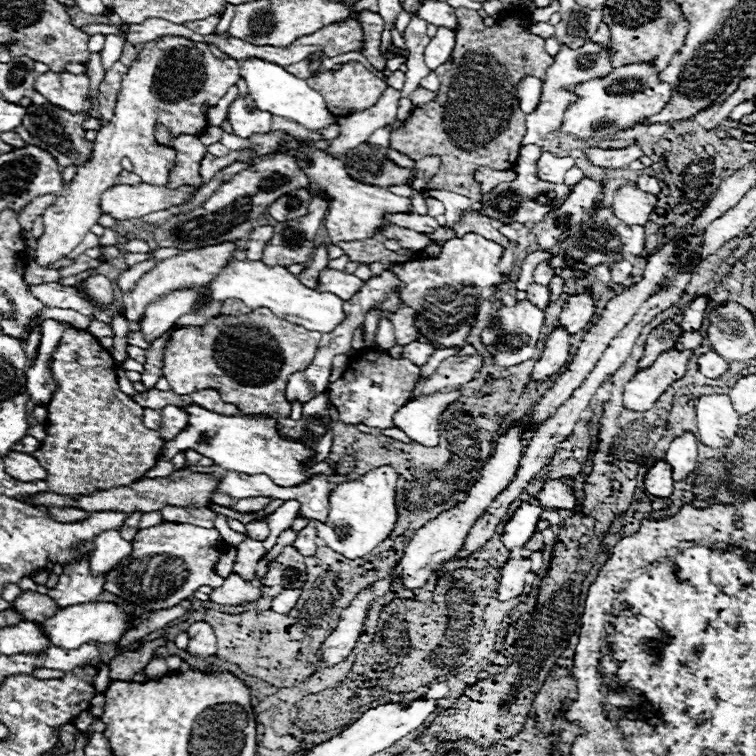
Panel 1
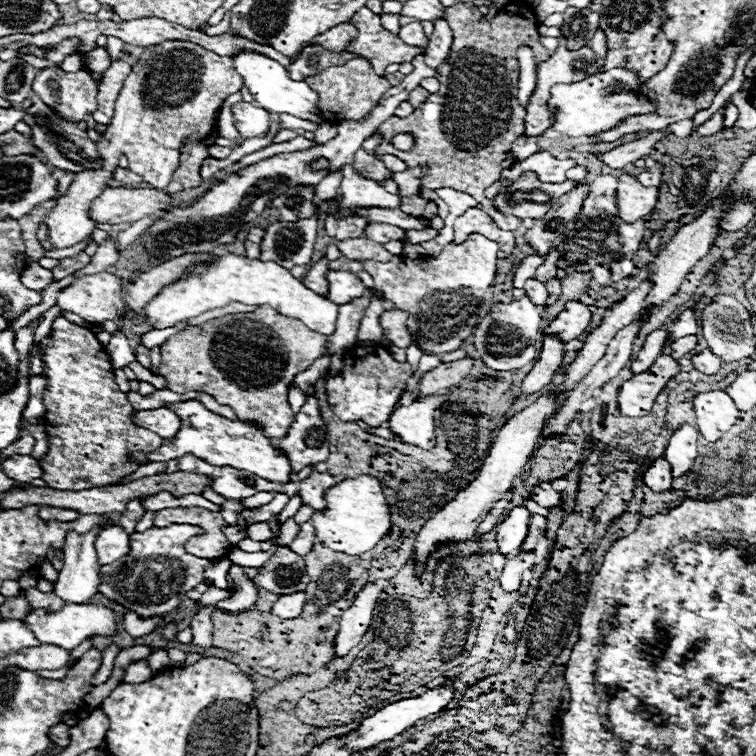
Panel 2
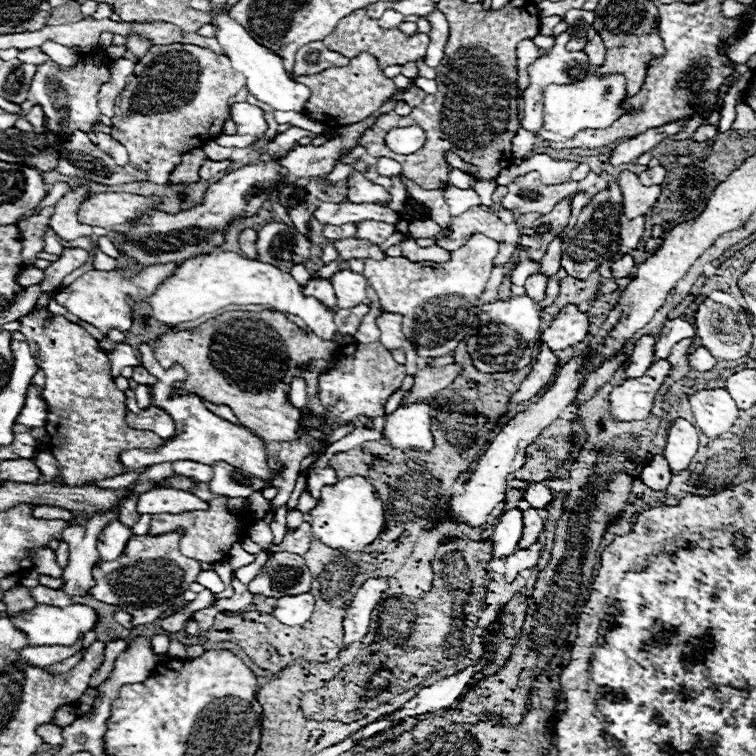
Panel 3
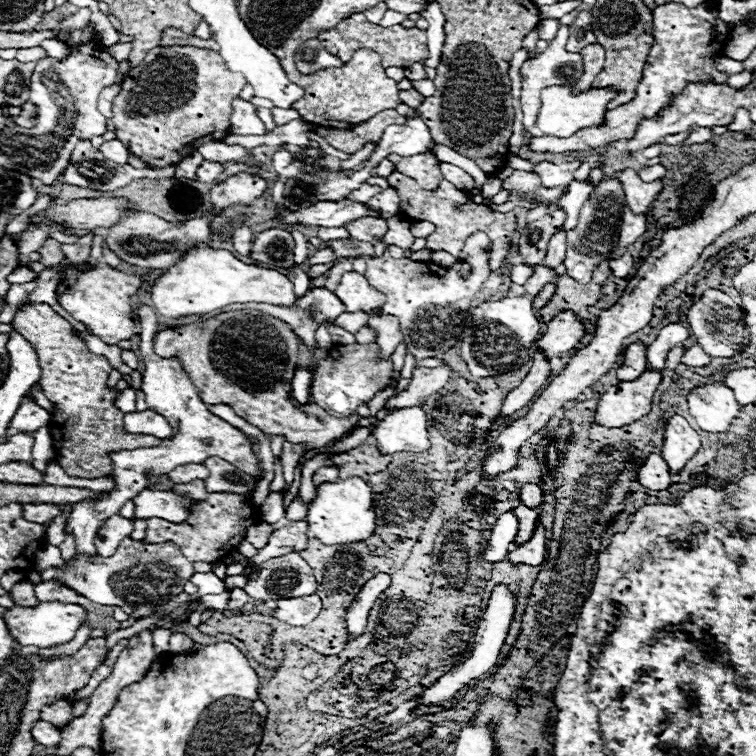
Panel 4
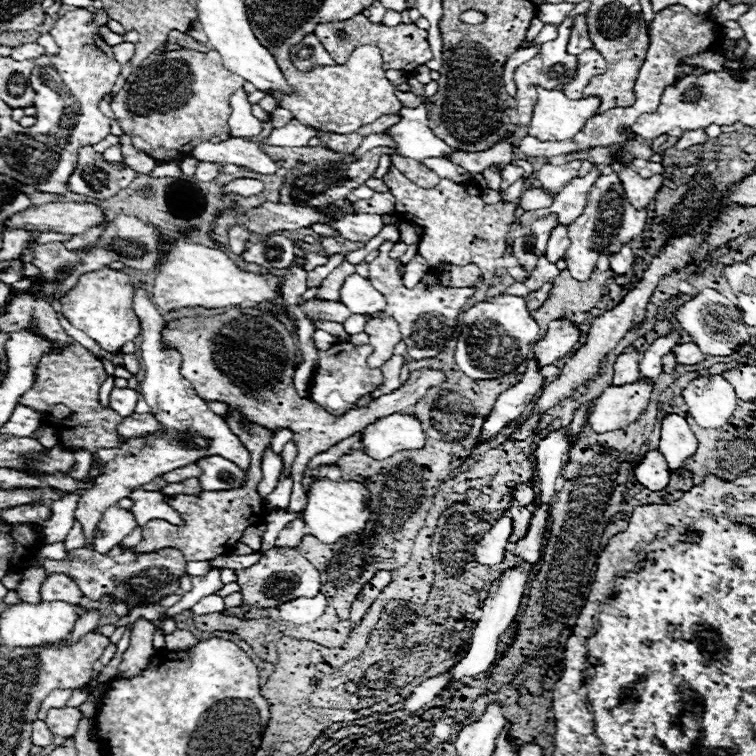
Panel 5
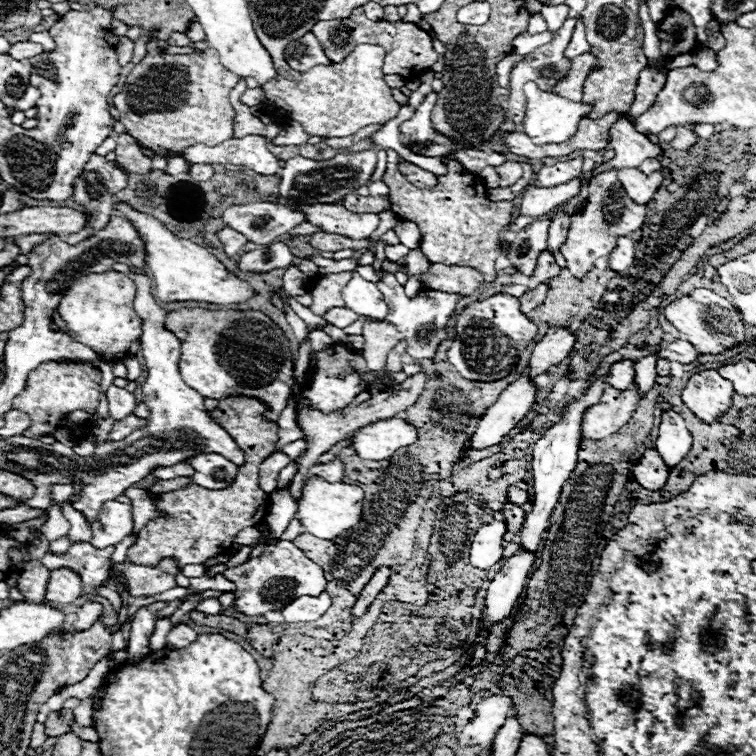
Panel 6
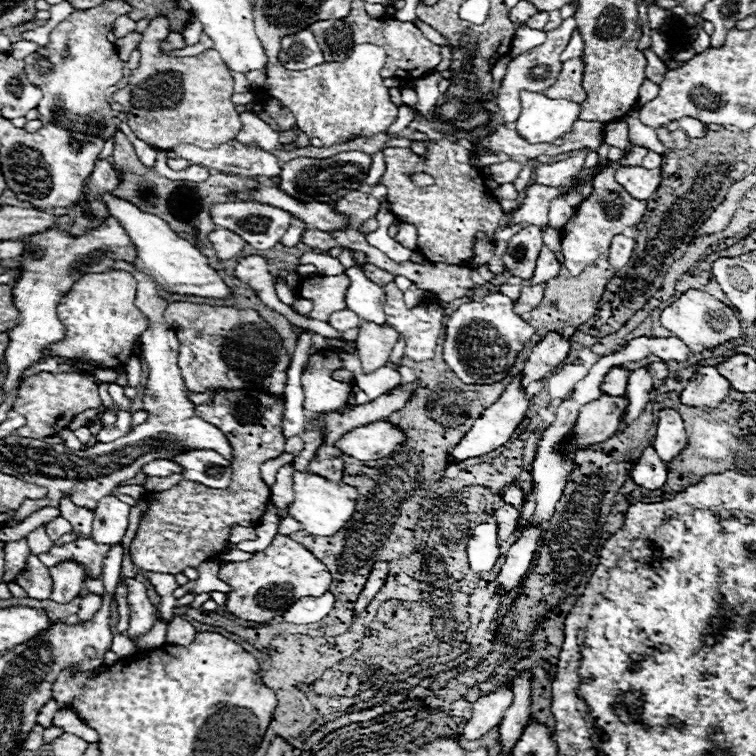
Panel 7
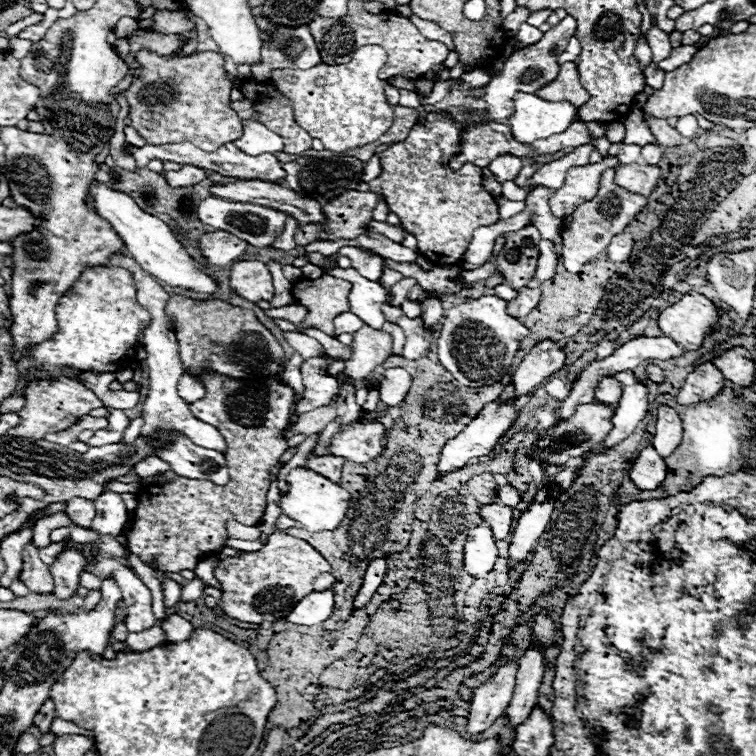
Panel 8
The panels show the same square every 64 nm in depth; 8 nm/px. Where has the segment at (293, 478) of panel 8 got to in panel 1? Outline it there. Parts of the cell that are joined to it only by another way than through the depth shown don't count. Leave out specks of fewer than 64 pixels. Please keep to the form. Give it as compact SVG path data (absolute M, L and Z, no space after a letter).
M380 466L358 480L338 484L328 500L330 500L330 514L326 524L316 524L318 538L324 546L340 552L348 560L364 558L370 554L380 542L384 542L398 524L398 510L396 510L396 482L398 474L390 466Z

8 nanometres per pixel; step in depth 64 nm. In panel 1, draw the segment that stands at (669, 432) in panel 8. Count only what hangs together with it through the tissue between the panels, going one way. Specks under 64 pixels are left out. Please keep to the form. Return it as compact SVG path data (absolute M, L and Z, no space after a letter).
M684 434L670 444L664 460L672 466L674 482L688 478L688 474L696 468L696 444L698 440L694 434Z

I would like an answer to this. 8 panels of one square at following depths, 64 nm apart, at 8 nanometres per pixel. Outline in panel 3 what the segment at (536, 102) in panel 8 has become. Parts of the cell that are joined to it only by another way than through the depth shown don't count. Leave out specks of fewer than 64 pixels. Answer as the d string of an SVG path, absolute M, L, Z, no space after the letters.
M606 74L606 76L588 76L586 80L574 84L550 84L544 90L544 130L556 132L564 138L574 138L580 130L600 130L612 126L620 116L626 114L622 104L626 102L626 78L622 74Z

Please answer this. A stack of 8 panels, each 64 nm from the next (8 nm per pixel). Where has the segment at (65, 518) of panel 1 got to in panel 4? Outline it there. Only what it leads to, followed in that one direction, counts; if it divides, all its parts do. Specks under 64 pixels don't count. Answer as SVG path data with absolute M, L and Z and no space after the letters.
M28 504L24 506L24 518L32 522L50 522L60 516L62 510L54 504Z

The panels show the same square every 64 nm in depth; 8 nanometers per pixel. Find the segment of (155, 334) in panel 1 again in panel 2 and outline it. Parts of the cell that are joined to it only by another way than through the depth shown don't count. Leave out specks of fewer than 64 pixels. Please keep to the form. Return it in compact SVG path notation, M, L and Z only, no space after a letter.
M226 254L220 260L216 260L208 268L194 268L196 276L186 276L184 280L178 280L176 284L170 284L160 292L160 296L152 298L152 302L144 308L146 318L150 326L156 330L170 328L176 322L196 318L202 312L222 308L228 302L242 302L248 306L270 306L278 314L298 318L304 326L308 326L314 332L320 332L324 336L334 332L336 318L338 318L338 304L328 300L326 296L320 296L306 288L298 278L290 274L290 270L274 264L274 262L262 262L262 260L248 260L244 256Z

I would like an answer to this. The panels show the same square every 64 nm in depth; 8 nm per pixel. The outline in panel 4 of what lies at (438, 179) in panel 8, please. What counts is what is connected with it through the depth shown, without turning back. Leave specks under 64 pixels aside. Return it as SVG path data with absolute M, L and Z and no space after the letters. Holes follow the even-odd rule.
M400 172L390 174L388 182L390 182L390 186L396 186L398 192L400 192L400 202L402 202L400 212L404 216L408 216L412 220L428 220L436 226L436 232L426 238L426 248L446 250L454 258L458 258L460 250L464 248L466 238L474 232L484 232L492 240L490 270L498 270L504 264L506 254L512 248L512 234L516 232L516 216L512 212L500 214L500 212L488 210L484 204L472 204L472 202L462 204L464 202L464 192L454 188L454 184L450 184L450 182L440 182L440 186L436 190L423 190L414 180ZM456 204L462 204L462 206L456 208Z

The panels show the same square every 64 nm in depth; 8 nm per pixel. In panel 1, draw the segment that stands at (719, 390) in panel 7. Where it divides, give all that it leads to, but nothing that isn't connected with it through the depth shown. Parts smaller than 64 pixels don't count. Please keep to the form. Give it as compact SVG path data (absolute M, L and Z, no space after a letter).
M724 394L700 396L696 400L698 440L708 448L722 448L736 436L738 412L732 408L730 398Z

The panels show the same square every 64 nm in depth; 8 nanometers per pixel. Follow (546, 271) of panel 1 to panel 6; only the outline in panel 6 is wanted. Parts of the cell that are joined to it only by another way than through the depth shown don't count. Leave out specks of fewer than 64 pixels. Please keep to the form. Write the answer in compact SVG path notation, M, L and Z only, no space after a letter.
M562 214L562 216L550 216L552 224L550 224L550 236L548 236L548 250L560 250L562 244L566 242L566 232L570 226L570 216Z

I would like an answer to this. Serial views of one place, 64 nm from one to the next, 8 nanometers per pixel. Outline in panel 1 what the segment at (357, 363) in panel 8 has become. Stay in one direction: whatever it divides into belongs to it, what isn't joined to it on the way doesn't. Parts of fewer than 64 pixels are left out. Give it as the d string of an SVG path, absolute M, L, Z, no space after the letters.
M402 306L396 312L386 312L386 316L392 320L394 324L394 336L396 336L396 344L406 346L414 340L420 338L420 330L416 328L416 312L408 306Z

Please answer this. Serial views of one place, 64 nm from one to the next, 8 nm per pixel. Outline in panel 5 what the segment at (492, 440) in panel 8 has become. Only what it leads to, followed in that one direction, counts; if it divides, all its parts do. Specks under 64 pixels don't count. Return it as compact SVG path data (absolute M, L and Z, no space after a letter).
M532 358L528 362L528 370L524 372L520 384L508 388L508 392L502 392L498 396L498 402L496 402L492 414L488 416L488 422L484 422L484 426L482 426L480 442L498 434L500 428L504 428L504 426L508 426L508 422L516 420L524 412L524 408L536 398L536 394L540 392L542 386L544 386L544 378L540 374L536 358Z

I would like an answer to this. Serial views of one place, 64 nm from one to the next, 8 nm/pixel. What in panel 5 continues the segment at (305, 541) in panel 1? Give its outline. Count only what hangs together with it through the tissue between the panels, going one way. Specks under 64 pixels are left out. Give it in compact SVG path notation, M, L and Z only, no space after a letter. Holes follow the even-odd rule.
M296 518L296 520L288 522L288 524L280 530L274 548L298 548L304 536L306 536L306 534L304 534L304 522L302 522L300 518ZM254 552L254 554L250 555L222 555L218 556L218 558L215 558L214 560L210 560L209 564L212 567L217 567L220 569L230 568L239 570L254 565L260 560L260 558L262 558L262 555L263 554L259 552Z

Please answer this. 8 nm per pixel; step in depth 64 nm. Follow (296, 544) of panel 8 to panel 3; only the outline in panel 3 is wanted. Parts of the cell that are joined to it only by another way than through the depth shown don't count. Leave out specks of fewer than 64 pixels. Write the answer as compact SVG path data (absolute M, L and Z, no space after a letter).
M278 552L268 558L262 572L248 584L248 590L264 596L296 596L310 592L312 576L304 558L292 552Z

